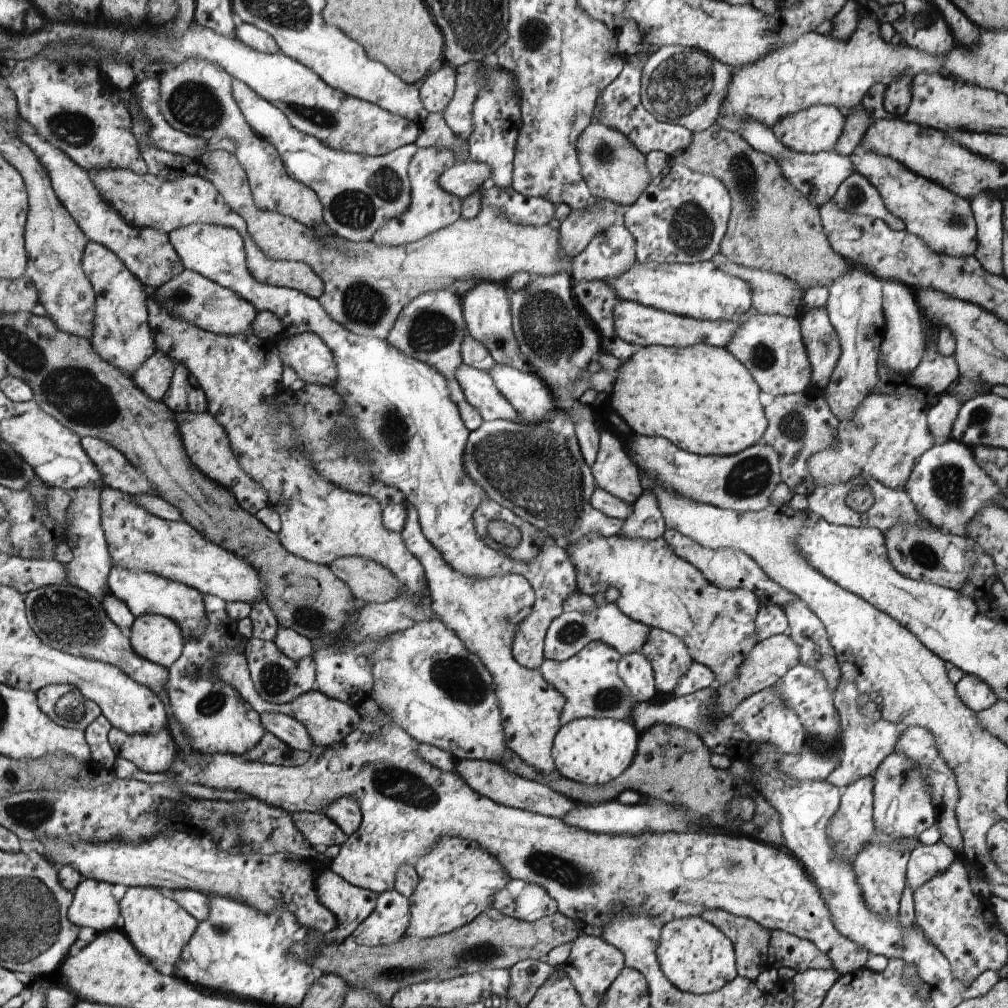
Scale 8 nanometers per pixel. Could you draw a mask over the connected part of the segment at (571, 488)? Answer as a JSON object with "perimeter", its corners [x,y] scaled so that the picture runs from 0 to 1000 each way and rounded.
{"perimeter":[[[555,408],[552,416],[524,422],[500,416],[479,419],[472,428],[465,428],[461,444],[461,465],[472,480],[481,484],[486,495],[505,504],[533,525],[542,526],[555,540],[561,537],[575,538],[577,534],[587,530],[600,533],[613,531],[619,523],[619,515],[601,512],[587,502],[591,474],[577,450],[571,422],[562,408]]]}

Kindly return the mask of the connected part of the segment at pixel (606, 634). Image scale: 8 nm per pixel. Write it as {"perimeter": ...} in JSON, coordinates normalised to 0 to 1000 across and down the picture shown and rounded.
{"perimeter":[[[599,588],[589,591],[590,601],[580,608],[563,607],[562,605],[549,615],[541,634],[540,650],[549,656],[561,656],[575,647],[584,637],[595,636],[610,643],[615,649],[635,646],[644,634],[647,625],[642,619],[634,618],[621,611],[611,598],[601,597]]]}

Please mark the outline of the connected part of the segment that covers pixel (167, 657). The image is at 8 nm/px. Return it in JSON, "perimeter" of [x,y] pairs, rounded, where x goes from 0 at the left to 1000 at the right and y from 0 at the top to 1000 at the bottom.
{"perimeter":[[[158,609],[141,610],[128,625],[130,639],[145,655],[168,664],[183,649],[184,630],[175,616]]]}

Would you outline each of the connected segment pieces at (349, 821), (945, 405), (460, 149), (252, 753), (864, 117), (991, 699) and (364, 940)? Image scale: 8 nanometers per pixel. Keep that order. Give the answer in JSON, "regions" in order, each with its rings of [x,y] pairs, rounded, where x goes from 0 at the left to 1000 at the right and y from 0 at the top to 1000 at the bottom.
{"regions":[[[[339,790],[334,796],[318,804],[331,817],[334,817],[346,830],[351,827],[358,819],[361,812],[354,794],[349,790]]],[[[942,388],[933,390],[922,401],[920,422],[924,432],[929,436],[928,440],[935,440],[942,437],[943,425],[955,401],[955,397]]],[[[426,112],[425,117],[416,121],[417,133],[412,139],[415,148],[418,146],[444,146],[459,155],[460,160],[468,160],[464,153],[464,141],[456,139],[442,123],[438,112]]],[[[263,725],[259,736],[240,750],[252,756],[293,761],[302,758],[308,749],[307,744],[293,743],[272,727]]],[[[855,105],[848,107],[847,111],[840,112],[837,131],[831,136],[827,150],[842,156],[857,139],[858,131],[865,121],[864,113],[862,114]]],[[[956,669],[947,682],[951,693],[967,707],[982,702],[990,693],[982,681],[968,670]]],[[[391,881],[375,888],[372,902],[348,928],[355,938],[390,938],[403,931],[408,911],[406,890]]]]}

